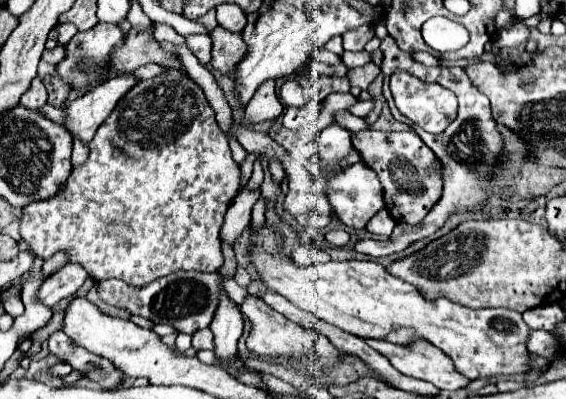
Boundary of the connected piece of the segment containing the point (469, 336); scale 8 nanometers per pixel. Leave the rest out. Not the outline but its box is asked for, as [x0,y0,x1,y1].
[247,224,529,380]

